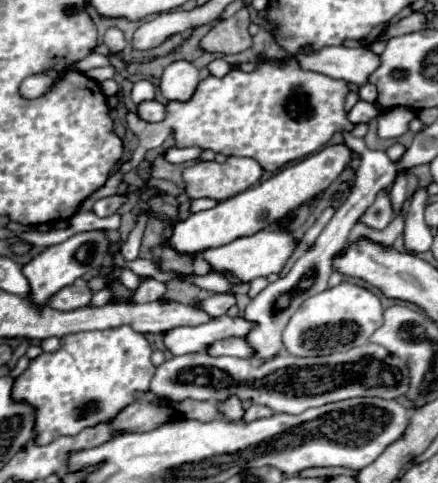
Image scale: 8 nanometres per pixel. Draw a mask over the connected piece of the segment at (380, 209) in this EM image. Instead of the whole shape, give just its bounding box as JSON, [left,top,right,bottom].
[360,190,394,230]

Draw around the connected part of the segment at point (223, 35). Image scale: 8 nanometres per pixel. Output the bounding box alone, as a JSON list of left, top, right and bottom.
[200,6,252,54]

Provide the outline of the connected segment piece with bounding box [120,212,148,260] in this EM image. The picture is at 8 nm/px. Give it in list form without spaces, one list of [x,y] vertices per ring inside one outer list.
[[[140,212],[138,214],[138,222],[136,222],[136,228],[132,230],[132,234],[128,236],[128,242],[122,244],[122,256],[124,260],[134,260],[138,258],[138,250],[140,250],[140,238],[142,238],[142,232],[144,232],[144,226],[146,226],[146,220],[148,220],[148,212]]]

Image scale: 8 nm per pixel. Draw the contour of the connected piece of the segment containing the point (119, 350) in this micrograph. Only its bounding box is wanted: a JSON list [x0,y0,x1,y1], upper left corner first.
[12,326,156,446]

